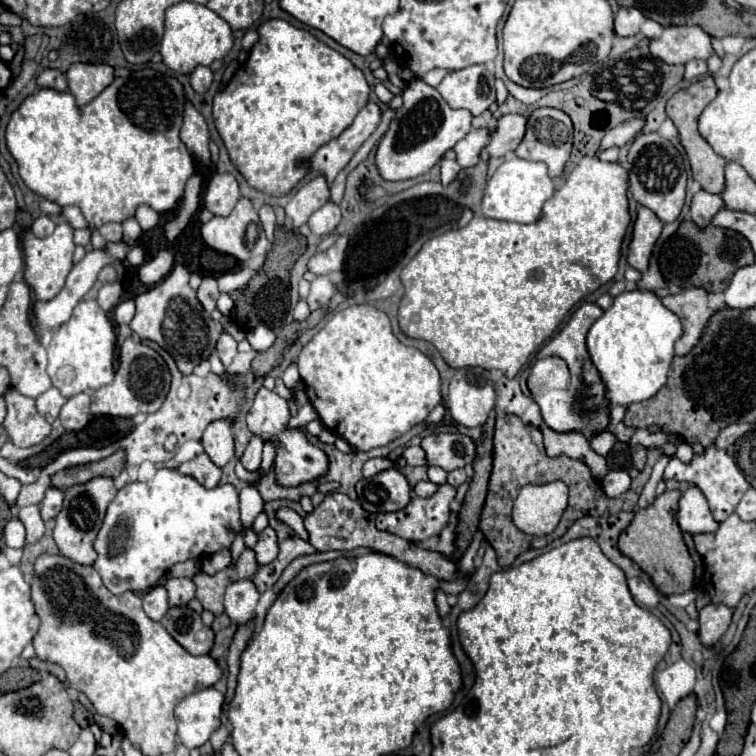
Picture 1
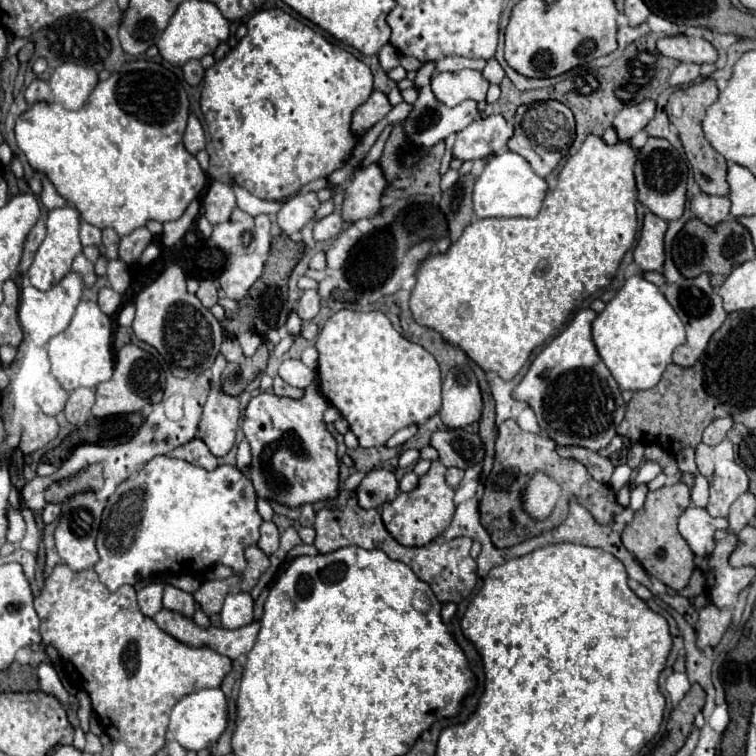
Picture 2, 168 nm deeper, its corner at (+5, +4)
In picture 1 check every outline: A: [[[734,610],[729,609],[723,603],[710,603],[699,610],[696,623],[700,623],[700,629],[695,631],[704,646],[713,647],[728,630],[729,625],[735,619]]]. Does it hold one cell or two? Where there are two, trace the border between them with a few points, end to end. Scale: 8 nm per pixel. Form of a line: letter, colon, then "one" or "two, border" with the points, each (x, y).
A: one

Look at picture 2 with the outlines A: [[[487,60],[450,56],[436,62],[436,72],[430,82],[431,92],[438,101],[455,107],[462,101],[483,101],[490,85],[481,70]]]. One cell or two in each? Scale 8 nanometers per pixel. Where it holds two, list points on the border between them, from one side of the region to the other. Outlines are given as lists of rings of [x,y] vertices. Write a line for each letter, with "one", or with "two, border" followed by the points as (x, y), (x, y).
A: two, border (436, 72), (455, 71), (466, 67), (480, 72)

